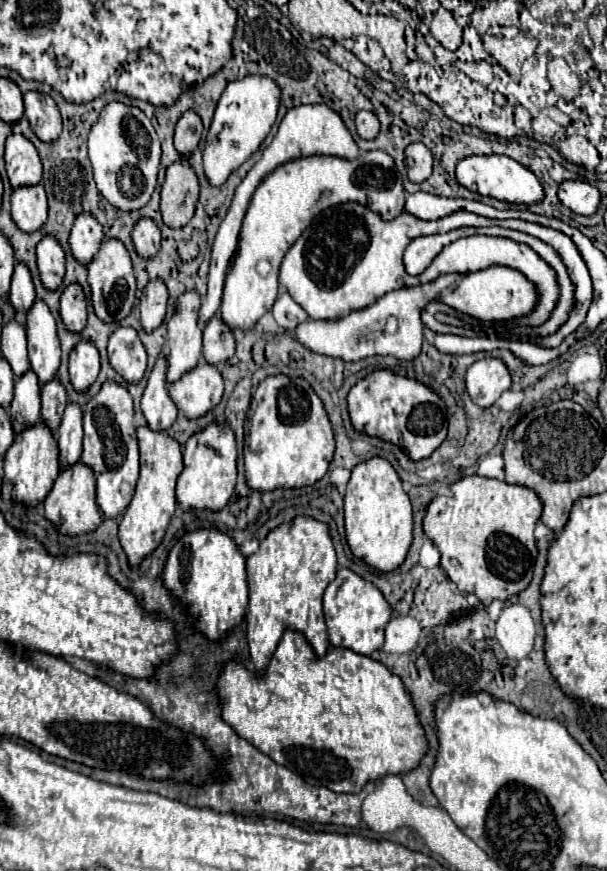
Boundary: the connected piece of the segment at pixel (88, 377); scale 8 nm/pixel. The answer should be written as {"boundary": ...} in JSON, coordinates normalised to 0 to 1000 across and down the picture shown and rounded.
{"boundary":[[[132,390],[115,404],[115,436],[129,450],[138,450],[161,432],[165,409],[148,390]]]}

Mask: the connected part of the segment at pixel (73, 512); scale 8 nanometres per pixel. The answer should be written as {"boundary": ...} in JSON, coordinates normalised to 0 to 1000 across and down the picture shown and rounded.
{"boundary":[[[125,530],[119,535],[105,535],[72,574],[76,595],[86,597],[99,611],[105,613],[132,613],[148,611],[168,599],[165,583],[158,579],[158,544],[138,530]]]}

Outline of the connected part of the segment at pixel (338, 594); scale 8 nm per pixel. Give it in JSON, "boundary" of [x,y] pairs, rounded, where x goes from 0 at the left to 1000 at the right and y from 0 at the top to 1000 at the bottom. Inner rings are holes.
{"boundary":[[[560,652],[554,666],[534,680],[534,705],[547,742],[577,744],[586,751],[610,753],[633,739],[633,721],[646,707],[646,698],[633,682],[606,666],[573,652]]]}

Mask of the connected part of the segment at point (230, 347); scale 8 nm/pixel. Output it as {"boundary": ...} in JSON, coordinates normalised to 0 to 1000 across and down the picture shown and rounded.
{"boundary":[[[353,363],[339,377],[336,377],[336,411],[339,416],[362,418],[372,416],[389,402],[389,388],[382,379],[359,365]]]}

